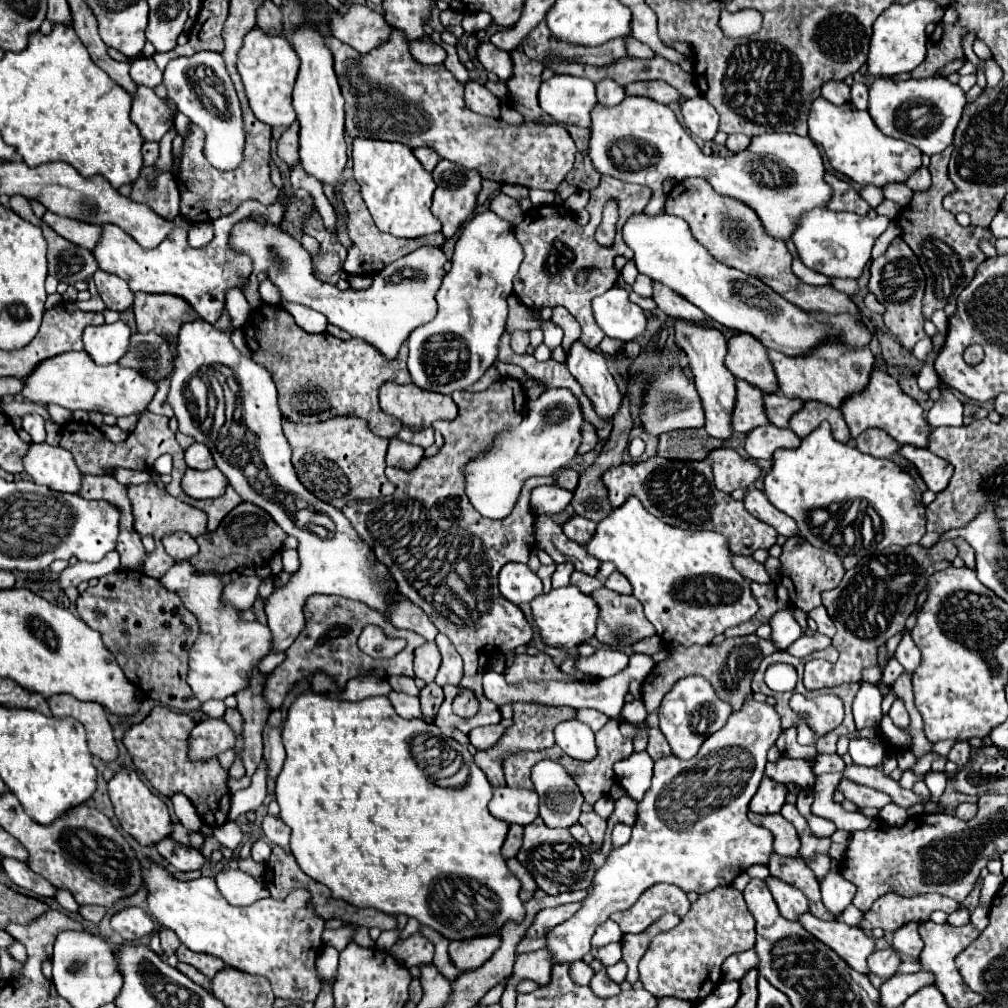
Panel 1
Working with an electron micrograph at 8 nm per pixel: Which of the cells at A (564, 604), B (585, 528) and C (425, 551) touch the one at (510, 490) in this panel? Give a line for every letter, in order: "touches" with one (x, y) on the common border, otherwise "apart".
A: apart
B: apart
C: touches (482, 454)

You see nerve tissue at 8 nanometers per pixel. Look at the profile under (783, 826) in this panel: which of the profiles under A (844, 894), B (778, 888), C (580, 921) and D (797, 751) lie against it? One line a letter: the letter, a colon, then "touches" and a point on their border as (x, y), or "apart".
A: apart
B: apart
C: touches (763, 827)
D: apart

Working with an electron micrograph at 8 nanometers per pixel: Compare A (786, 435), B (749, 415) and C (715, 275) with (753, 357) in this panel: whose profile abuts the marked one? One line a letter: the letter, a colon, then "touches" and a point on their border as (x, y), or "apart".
A: apart
B: touches (750, 383)
C: touches (753, 337)

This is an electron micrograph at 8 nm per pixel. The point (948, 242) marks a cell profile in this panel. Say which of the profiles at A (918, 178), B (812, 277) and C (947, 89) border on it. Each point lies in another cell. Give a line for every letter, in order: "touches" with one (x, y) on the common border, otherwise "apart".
A: touches (930, 182)
B: apart
C: touches (943, 150)

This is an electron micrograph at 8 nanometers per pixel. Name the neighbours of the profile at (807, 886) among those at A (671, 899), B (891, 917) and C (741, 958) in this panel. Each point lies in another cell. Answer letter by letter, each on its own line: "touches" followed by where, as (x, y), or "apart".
A: apart
B: apart
C: apart

